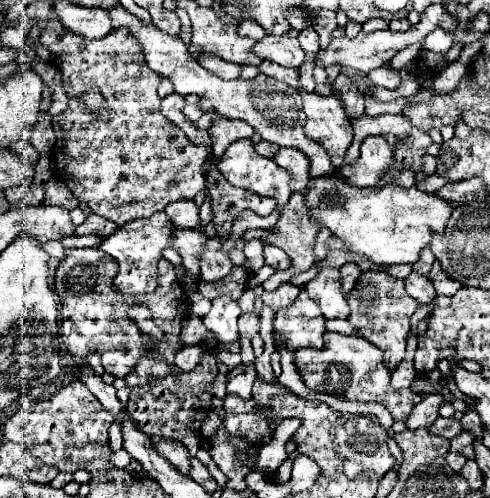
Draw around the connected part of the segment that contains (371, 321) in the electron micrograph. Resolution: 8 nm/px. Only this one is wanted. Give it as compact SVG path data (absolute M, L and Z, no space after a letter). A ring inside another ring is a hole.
M362 272L362 280L348 296L352 316L348 318L360 334L384 352L384 364L392 372L406 354L406 336L410 332L410 316L414 314L416 300L404 292L404 284L386 272Z

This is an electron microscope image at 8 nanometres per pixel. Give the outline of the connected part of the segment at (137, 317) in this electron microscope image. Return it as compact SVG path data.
M132 306L130 308L130 320L136 322L136 326L140 328L140 332L144 334L154 334L154 320L152 320L152 312L146 306Z

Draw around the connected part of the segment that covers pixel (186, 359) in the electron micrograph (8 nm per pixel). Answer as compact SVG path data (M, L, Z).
M188 346L188 348L180 348L180 352L176 352L176 360L174 364L180 370L192 370L198 366L200 358L202 358L204 346Z

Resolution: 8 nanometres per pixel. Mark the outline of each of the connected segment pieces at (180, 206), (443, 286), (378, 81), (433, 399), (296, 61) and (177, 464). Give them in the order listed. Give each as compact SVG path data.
M178 200L164 208L164 212L170 216L172 222L176 222L176 228L202 228L198 206L194 200Z
M434 262L428 278L432 280L436 292L438 292L438 294L444 294L444 296L454 296L454 294L462 288L456 280L452 280L452 278L442 270L442 266L440 266L438 262Z
M384 67L372 70L368 74L368 78L372 84L387 89L396 89L401 83L401 77L397 70Z
M424 396L422 402L418 402L412 414L408 416L406 426L412 430L418 430L418 428L428 430L438 418L438 410L440 410L440 396Z
M266 36L256 44L256 54L272 60L280 66L290 66L298 68L304 64L306 56L298 44L296 38L286 38L286 36Z
M152 440L156 452L160 452L160 456L164 456L182 476L188 476L190 472L190 452L184 448L182 442L178 440Z

